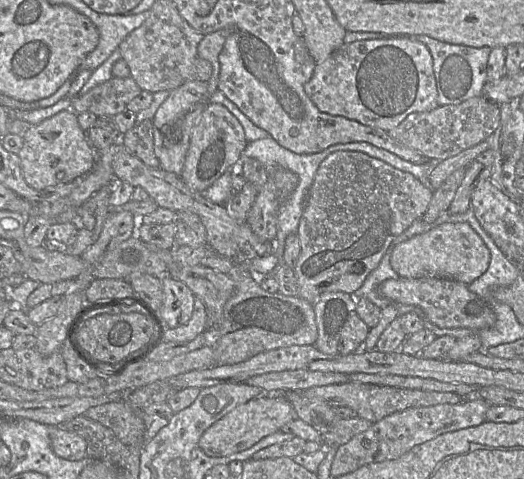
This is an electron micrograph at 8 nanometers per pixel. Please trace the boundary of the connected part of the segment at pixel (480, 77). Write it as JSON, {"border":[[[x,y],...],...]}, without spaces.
{"border":[[[401,35],[414,37],[424,43],[432,55],[433,71],[437,85],[438,105],[454,105],[464,102],[472,97],[482,95],[483,86],[487,82],[487,61],[491,47],[479,48],[460,44],[451,44],[437,40],[427,35]]]}

